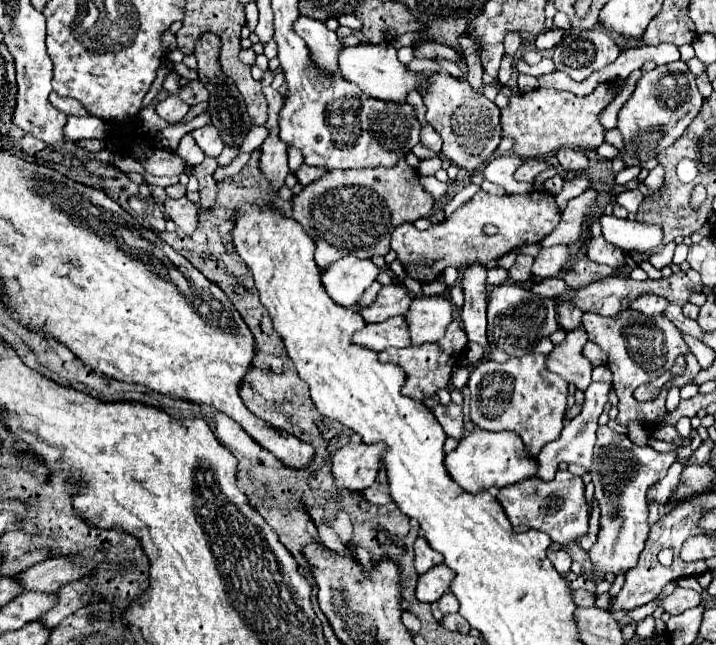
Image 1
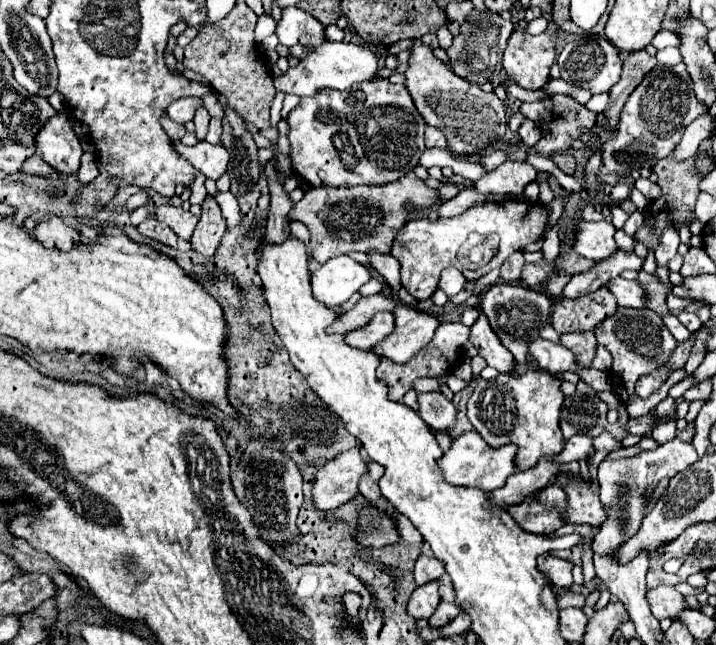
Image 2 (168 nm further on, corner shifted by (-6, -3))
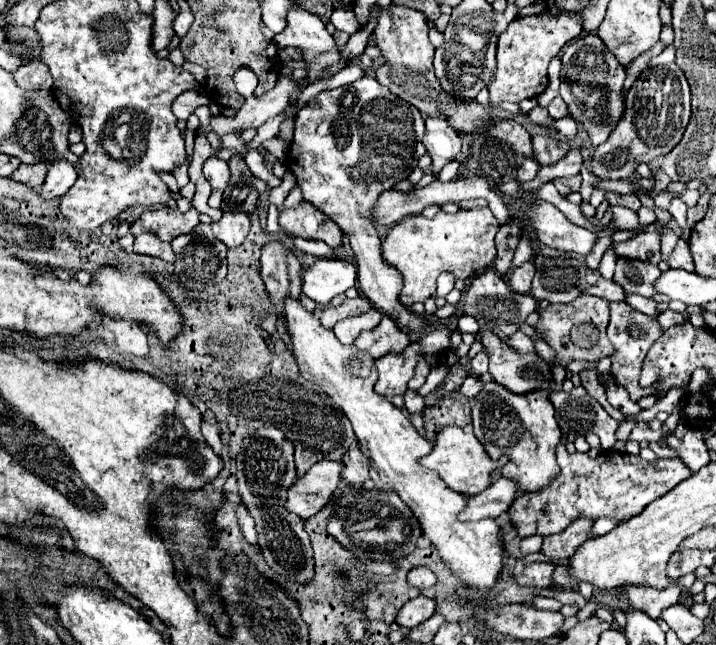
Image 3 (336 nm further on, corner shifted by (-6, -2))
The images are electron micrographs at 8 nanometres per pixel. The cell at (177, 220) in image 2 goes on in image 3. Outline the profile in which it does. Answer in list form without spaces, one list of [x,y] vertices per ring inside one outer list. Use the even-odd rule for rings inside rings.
[[[160,208],[160,210],[146,210],[142,216],[130,226],[130,232],[138,236],[142,230],[152,230],[160,236],[160,240],[172,242],[180,234],[192,232],[200,224],[198,212],[190,208],[182,214],[178,208]]]

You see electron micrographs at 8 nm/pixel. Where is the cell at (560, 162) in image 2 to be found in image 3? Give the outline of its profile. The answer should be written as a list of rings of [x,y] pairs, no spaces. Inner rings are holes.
[[[534,136],[532,138],[534,144],[534,152],[536,152],[536,160],[542,166],[550,166],[556,164],[558,160],[562,160],[568,152],[570,146],[564,138],[552,138],[552,136]]]

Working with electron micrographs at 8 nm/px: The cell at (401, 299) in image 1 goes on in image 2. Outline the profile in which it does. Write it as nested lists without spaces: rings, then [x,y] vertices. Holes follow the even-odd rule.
[[[386,293],[362,297],[350,311],[344,311],[338,315],[338,319],[328,327],[328,333],[346,333],[356,327],[366,325],[378,311],[392,311],[396,305],[396,299],[392,299]]]

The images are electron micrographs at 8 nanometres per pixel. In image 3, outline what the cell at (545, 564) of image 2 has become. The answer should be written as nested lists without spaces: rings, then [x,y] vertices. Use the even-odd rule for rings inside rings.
[[[532,562],[524,568],[522,574],[516,576],[518,584],[522,586],[536,586],[536,588],[550,588],[552,586],[552,574],[556,564],[550,562]]]

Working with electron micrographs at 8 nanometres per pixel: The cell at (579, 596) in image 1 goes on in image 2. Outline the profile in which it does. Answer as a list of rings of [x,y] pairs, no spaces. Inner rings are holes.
[[[570,591],[562,597],[558,597],[558,605],[560,605],[560,609],[564,609],[564,607],[584,607],[584,597]]]

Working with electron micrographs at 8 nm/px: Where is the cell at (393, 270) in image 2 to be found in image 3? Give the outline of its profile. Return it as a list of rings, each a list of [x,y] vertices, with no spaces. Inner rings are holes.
[[[364,76],[352,84],[324,90],[316,98],[312,98],[294,118],[294,140],[288,148],[290,156],[290,170],[294,172],[298,186],[302,188],[304,200],[310,200],[316,208],[320,208],[324,214],[332,216],[336,224],[346,232],[350,238],[350,246],[356,256],[358,266],[358,284],[362,294],[366,294],[368,300],[372,300],[374,306],[382,308],[388,316],[394,316],[400,324],[400,328],[408,332],[422,332],[428,324],[424,318],[412,314],[406,306],[399,301],[399,293],[403,286],[402,274],[390,266],[382,256],[382,240],[376,232],[374,222],[374,208],[380,198],[380,194],[400,180],[406,180],[410,172],[418,166],[418,158],[426,152],[422,144],[424,136],[424,118],[412,104],[404,104],[398,96],[392,96],[386,86],[382,86],[374,76]]]

